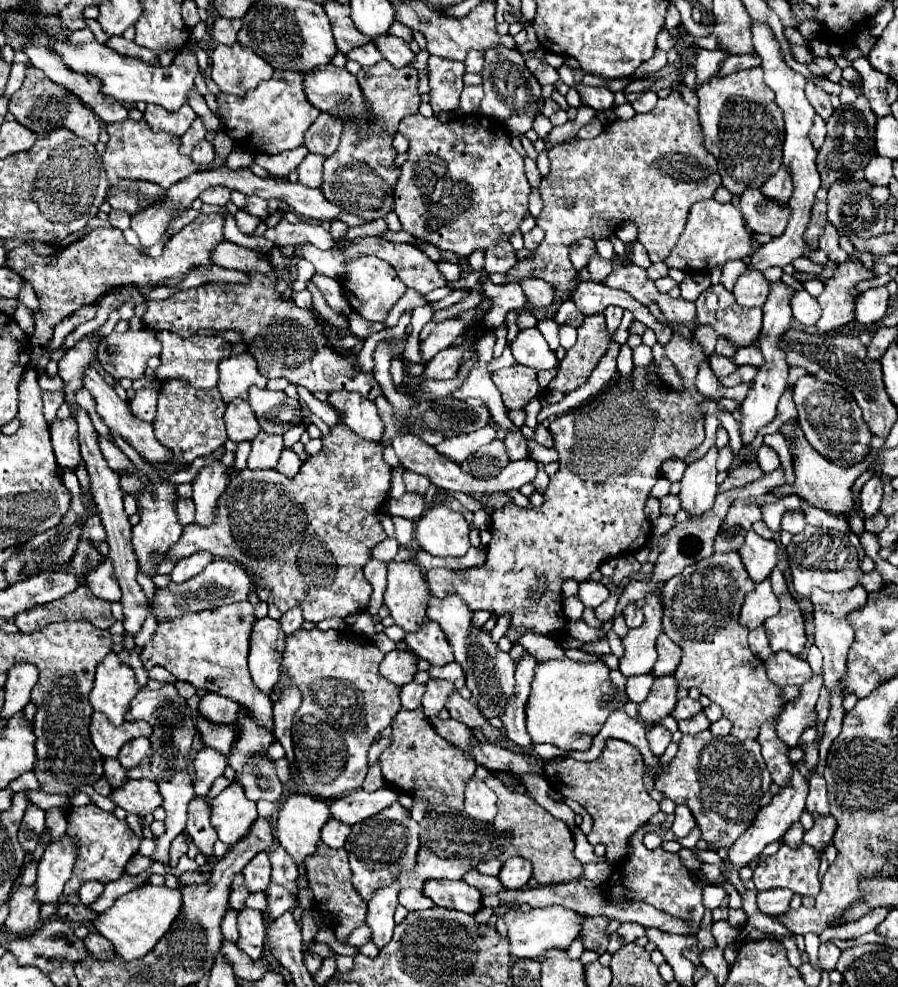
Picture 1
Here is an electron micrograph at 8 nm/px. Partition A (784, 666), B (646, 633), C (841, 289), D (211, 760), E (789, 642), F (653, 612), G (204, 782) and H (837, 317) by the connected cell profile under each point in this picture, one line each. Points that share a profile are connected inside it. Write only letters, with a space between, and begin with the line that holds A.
A
B F
C H
D G
E

